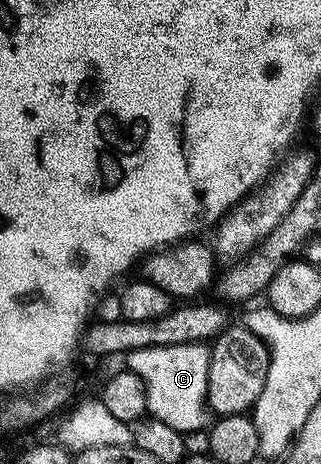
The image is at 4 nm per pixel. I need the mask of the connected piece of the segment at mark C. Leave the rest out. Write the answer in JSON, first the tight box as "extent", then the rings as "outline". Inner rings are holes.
{"extent":[127,343,211,436],"outline":[[[205,343],[156,346],[135,350],[127,355],[127,369],[144,380],[148,392],[149,415],[183,436],[209,427],[208,376],[211,366],[211,347]]]}

